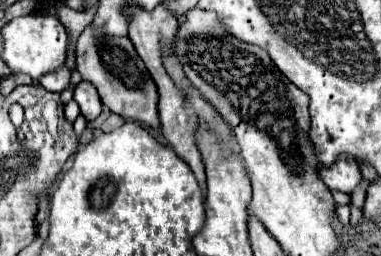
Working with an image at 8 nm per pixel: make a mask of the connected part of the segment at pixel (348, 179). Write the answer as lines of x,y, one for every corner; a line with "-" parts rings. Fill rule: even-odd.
341,155
333,167
321,167
321,179
329,189
351,193
361,181
361,171
351,155

